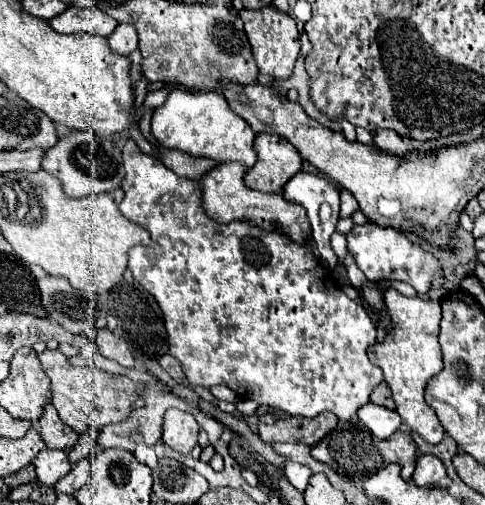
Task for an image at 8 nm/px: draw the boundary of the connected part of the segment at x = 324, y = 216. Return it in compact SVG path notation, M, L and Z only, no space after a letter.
M298 171L282 189L282 195L286 201L290 203L296 203L296 205L302 205L308 213L308 219L312 223L312 239L316 243L316 249L320 251L322 255L322 263L330 269L336 267L338 259L330 247L330 235L336 231L336 221L338 221L338 211L340 211L340 199L338 199L338 189L322 179L322 177L316 177L312 173L304 173L304 171Z

